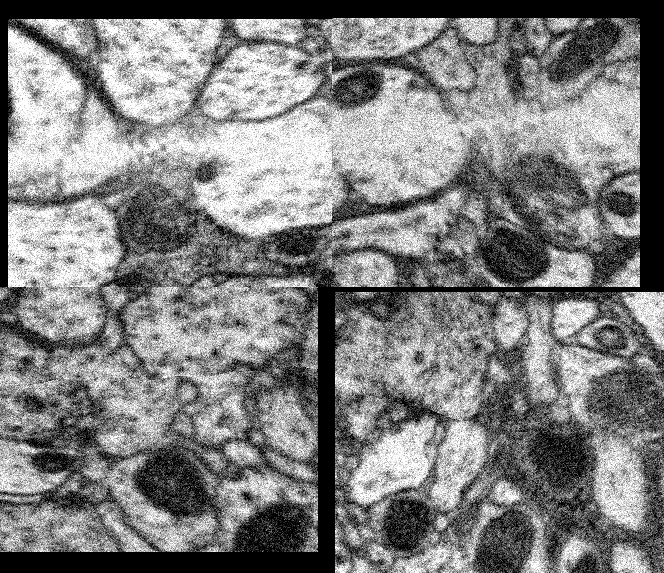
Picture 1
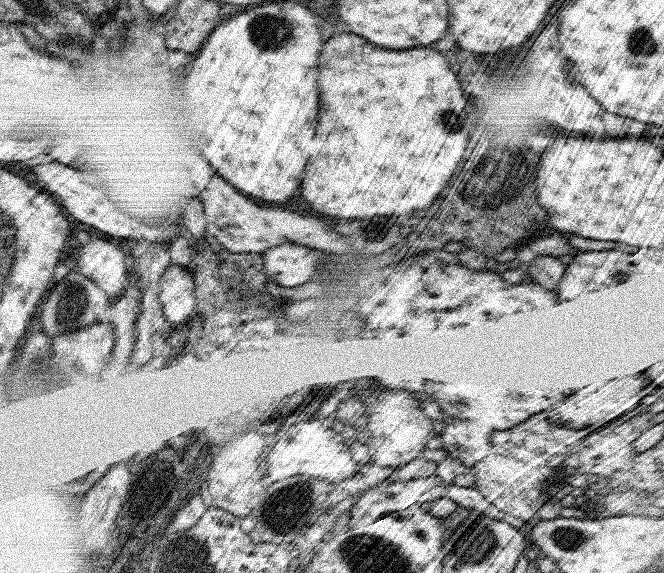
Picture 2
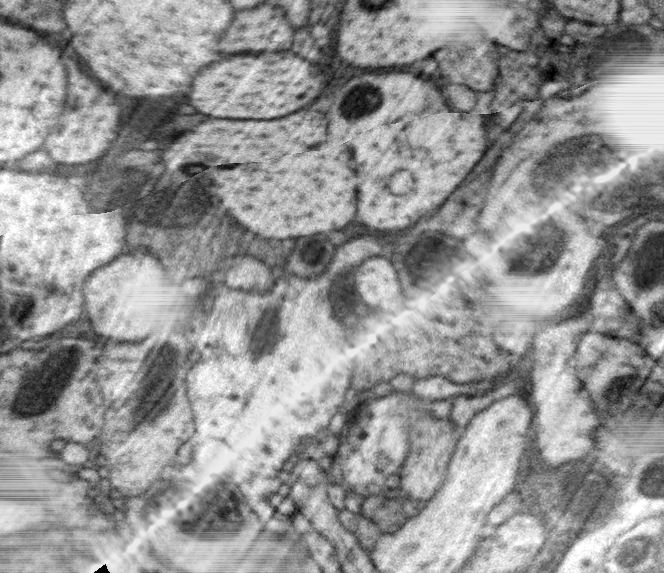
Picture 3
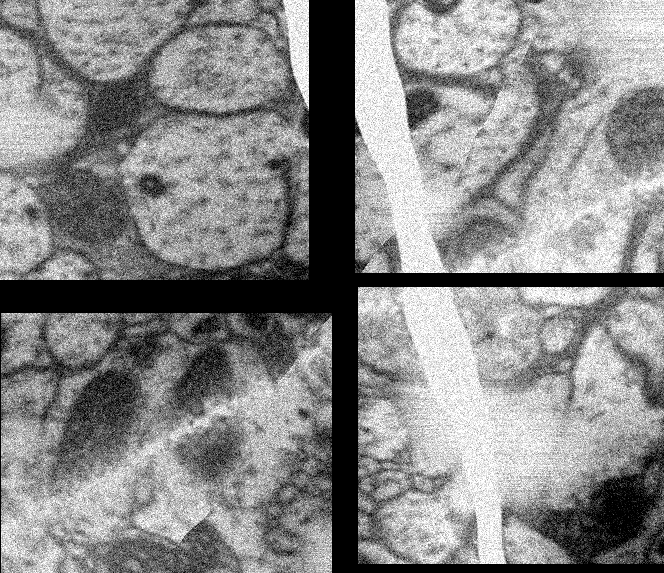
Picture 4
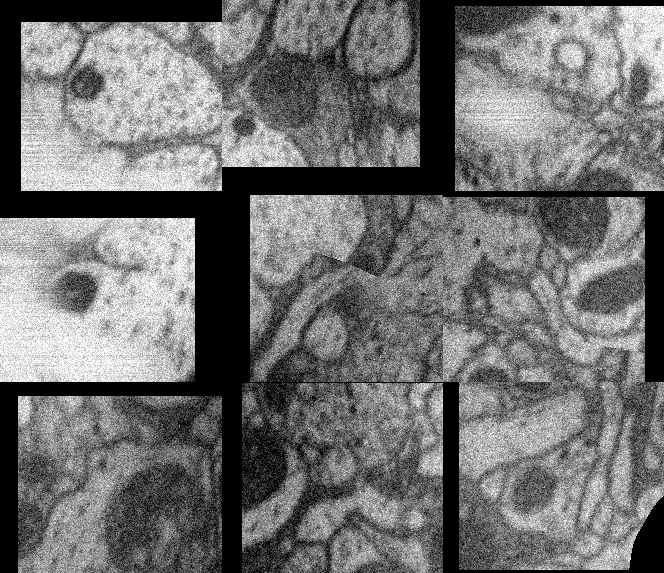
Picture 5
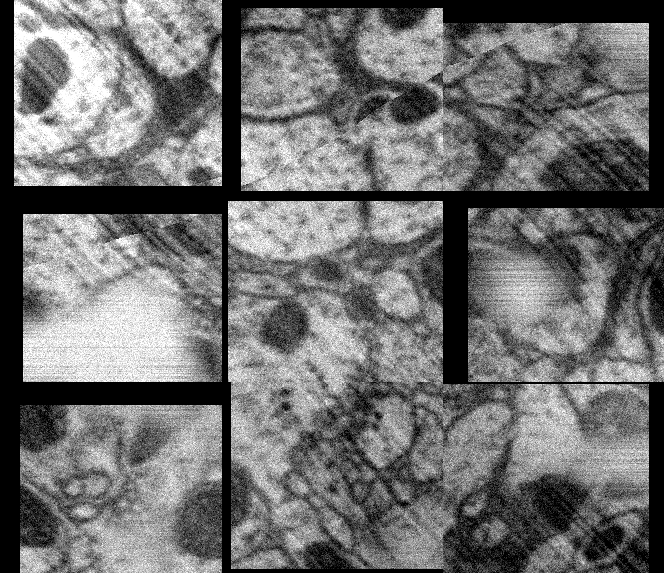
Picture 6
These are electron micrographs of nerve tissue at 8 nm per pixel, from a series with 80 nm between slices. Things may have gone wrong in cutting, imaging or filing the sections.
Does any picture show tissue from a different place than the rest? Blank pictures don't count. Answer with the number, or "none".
none

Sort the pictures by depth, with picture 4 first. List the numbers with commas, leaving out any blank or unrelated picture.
4, 6, 3, 5, 1, 2

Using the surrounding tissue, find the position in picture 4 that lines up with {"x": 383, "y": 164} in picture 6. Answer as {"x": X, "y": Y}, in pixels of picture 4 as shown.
{"x": 299, "y": 175}

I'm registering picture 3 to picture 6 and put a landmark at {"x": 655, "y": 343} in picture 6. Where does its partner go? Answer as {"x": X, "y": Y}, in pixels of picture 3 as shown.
{"x": 629, "y": 313}

